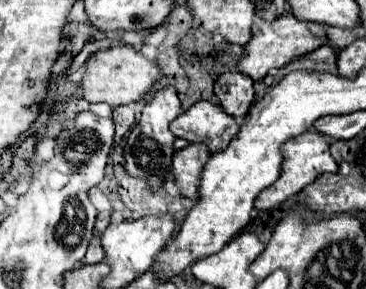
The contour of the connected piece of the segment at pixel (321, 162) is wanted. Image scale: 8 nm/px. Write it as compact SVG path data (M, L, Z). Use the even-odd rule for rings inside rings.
M315 129L307 131L305 135L299 135L297 139L291 139L289 143L285 143L285 163L281 167L281 177L271 187L267 187L265 191L261 191L261 195L257 197L255 207L257 209L277 209L289 197L297 195L301 189L305 189L307 185L311 185L319 175L323 175L323 173L335 173L339 167L337 167L337 161L331 157L329 143L331 143L331 139L325 137L323 133L315 131Z

